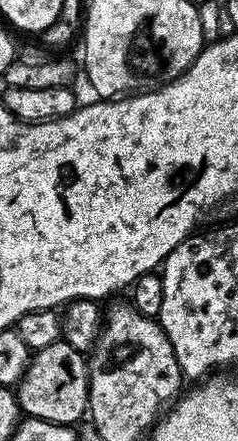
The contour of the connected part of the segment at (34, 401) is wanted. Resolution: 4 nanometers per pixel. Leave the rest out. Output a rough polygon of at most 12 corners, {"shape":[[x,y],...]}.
{"shape":[[59,341],[16,385],[23,416],[78,425],[90,406],[87,356]]}

